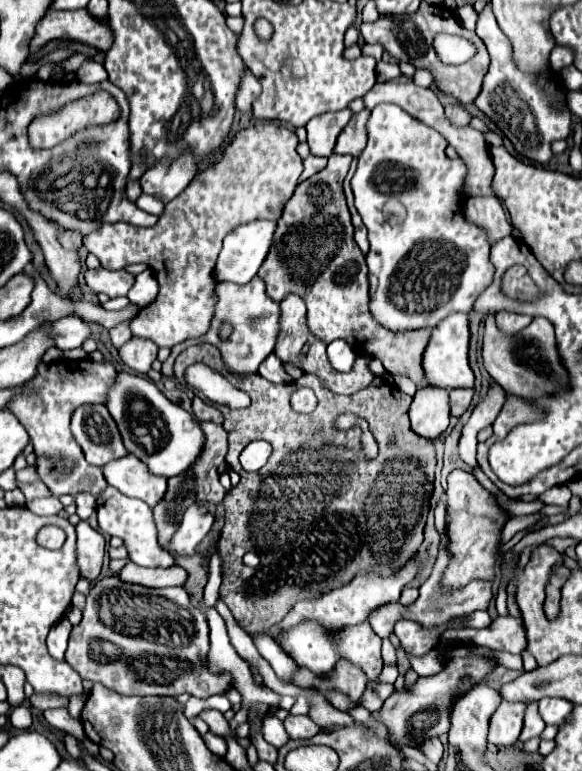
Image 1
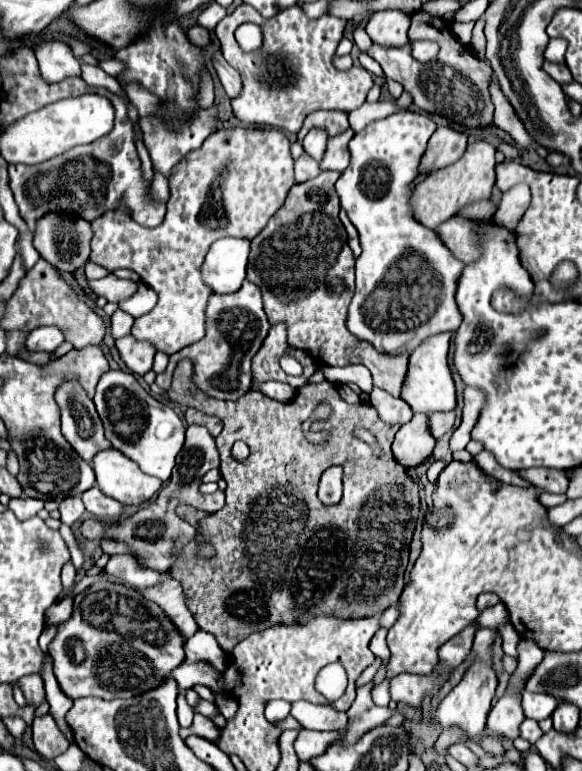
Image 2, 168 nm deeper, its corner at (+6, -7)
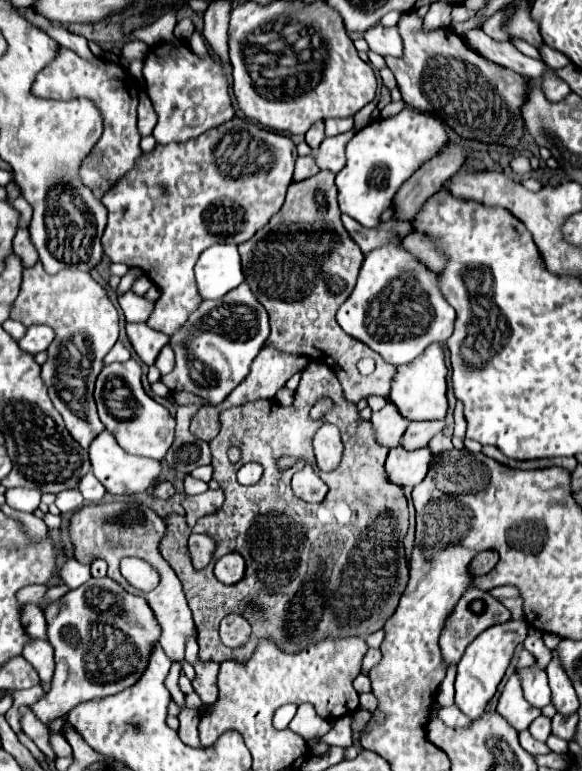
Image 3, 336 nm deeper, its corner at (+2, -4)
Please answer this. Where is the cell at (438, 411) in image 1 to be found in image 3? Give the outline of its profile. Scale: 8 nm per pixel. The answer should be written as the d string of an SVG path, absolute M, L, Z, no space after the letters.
M398 445L390 449L386 459L386 471L390 481L396 485L418 485L422 477L426 477L432 463L432 451L428 447L420 447L414 451L404 449L404 445Z

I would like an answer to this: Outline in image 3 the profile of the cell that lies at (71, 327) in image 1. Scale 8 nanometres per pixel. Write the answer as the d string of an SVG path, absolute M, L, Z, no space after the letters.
M32 325L28 327L26 335L18 341L24 351L36 355L40 351L46 351L48 345L54 341L54 331L48 325Z

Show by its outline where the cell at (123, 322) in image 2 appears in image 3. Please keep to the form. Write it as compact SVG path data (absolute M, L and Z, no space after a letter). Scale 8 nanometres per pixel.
M132 291L122 295L118 301L120 301L120 307L122 307L124 317L126 317L128 323L144 323L154 309L154 305L150 301L146 301L144 297L134 295Z

